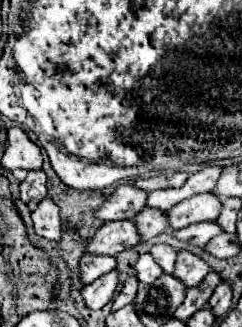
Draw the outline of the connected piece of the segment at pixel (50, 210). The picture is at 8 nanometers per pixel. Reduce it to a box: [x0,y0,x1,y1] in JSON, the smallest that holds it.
[32,198,62,240]

